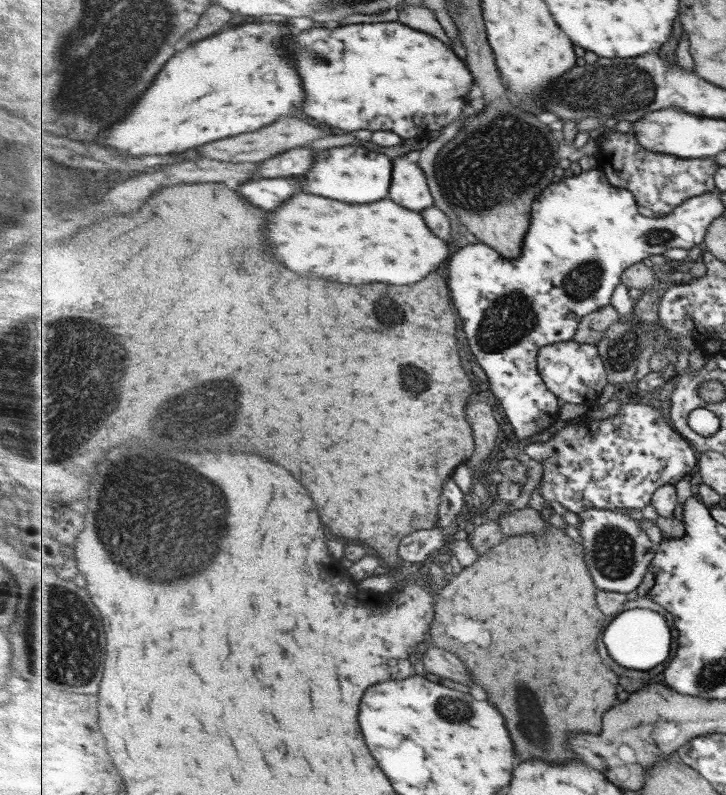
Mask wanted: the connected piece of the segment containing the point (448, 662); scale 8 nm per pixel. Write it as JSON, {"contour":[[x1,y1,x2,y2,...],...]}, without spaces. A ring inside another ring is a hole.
{"contour":[[432,646,426,654,424,654,423,668,427,672,434,672,434,674,440,674,440,676,446,676,446,678,454,678,458,682,466,682,470,686,474,686,472,682,472,676,466,668,466,664,452,652,444,650,444,648,438,648,438,646]]}

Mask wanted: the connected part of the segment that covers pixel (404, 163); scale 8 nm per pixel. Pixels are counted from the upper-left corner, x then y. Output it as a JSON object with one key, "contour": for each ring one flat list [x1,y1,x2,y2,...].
{"contour":[[408,153,396,160,396,182,392,185,392,198,396,198,396,202,400,202,402,206,408,206,410,210,424,212,436,204,435,190,431,188,430,178,420,167,418,159,414,162,410,156,416,154]]}

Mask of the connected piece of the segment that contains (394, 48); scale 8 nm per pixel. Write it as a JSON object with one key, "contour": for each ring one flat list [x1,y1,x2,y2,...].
{"contour":[[382,22,382,24,356,23,348,26,312,28,294,32,286,40,288,56,296,58,300,74,304,74,304,86,308,86,308,102,304,114,318,124,327,124,344,131,390,130,401,134,403,139,417,138,424,132,444,130,458,120,466,110,468,92,474,97,478,92,476,76,468,70,467,60,462,60,440,38,406,26,407,23]]}

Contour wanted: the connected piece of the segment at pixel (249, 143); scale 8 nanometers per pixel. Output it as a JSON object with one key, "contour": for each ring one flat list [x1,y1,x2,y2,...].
{"contour":[[282,118,262,130,248,132,248,134,240,134,240,136,232,136,232,138,224,138,212,144,206,144,200,148,200,154,206,158,213,158,224,162,242,163,242,162,264,162,295,148,306,147,308,143,312,143,318,139,328,137,328,132,324,128,320,128,318,124,312,124,308,120,302,118]]}

